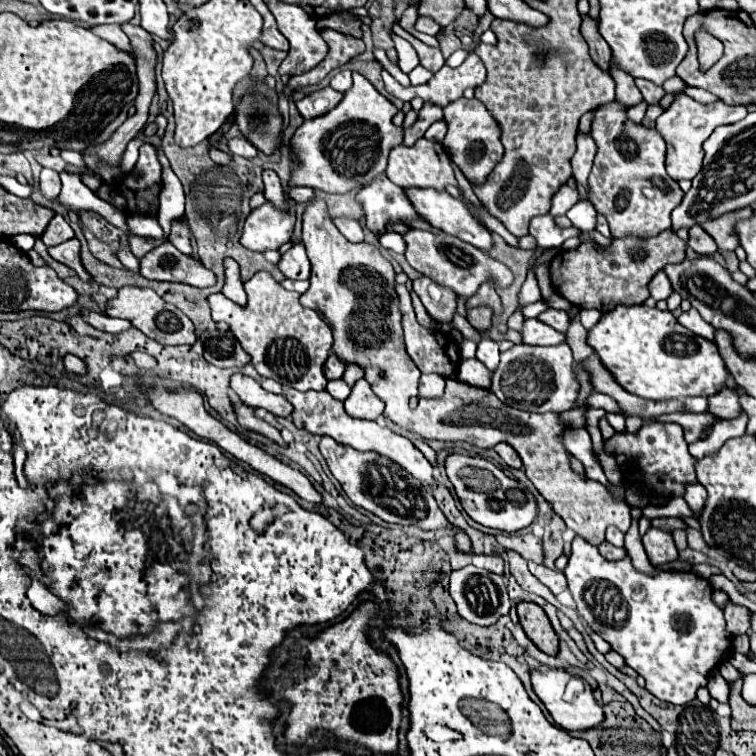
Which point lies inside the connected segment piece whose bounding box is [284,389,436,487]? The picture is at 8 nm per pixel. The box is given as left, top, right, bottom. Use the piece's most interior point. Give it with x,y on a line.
318,412

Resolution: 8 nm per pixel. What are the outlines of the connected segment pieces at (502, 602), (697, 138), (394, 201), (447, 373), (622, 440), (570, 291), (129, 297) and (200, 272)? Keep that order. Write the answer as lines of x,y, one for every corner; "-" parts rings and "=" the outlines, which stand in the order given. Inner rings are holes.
466,565
458,571
452,571
452,575
450,575
450,595
458,605
458,613
474,625
492,625
492,623
498,621
500,615
506,615
510,611
508,591
506,591
502,575
480,569
476,565
=
686,93
674,95
672,105
656,119
656,131
664,137
666,141
666,171
672,179
682,181
682,179
694,179
702,167
702,143
712,135
712,131
724,123
736,123
746,117
746,107
742,105
726,105
722,101
710,103
710,105
700,105
694,99
690,99
=
386,175
362,188
356,195
356,200
364,211
364,227
376,235
384,235
388,223
408,223
412,219
420,219
412,207
412,201
406,199
402,187
388,183
=
396,285
396,293
400,297
400,309
404,315
404,341
406,341
406,351
412,357
412,361
418,365
418,369
422,373
438,373
446,379
456,379
456,371
458,371
458,363
460,363
460,353
458,353
458,345
456,341
442,331
428,331
424,329
418,321
416,321
416,313
412,307
412,299
410,293
404,285
=
648,421
636,433
624,431
614,433
610,439
604,439
604,451
614,459
626,455
628,471
624,475
626,487
638,487
648,499
672,499
682,497
688,483
696,483
696,457
690,455
684,431
676,423
=
664,231
652,239
614,239
606,251
594,249
588,241
572,251
560,251
550,261
550,281
558,295
566,297
578,309
598,309
602,313
612,311
618,305
640,305
648,299
648,281
668,263
680,263
686,253
686,243
674,233
-
634,249
642,249
644,257
634,259
=
140,287
118,289
118,295
108,301
106,315
128,319
136,329
140,329
142,333
146,333
148,337
156,339
162,345
192,345
196,341
192,321
178,307
160,299
152,289
140,289
=
162,243
140,261
140,273
146,279
178,281
192,287
210,287
216,283
212,271
208,271
198,259
180,253
172,243

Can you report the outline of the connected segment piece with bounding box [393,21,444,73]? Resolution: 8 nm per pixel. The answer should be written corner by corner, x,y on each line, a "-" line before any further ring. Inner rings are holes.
398,21
394,23
393,31
412,43
412,47
416,49
416,53
418,53
418,57
420,57
420,65
422,65
422,67
426,67
426,69
432,71
432,73
440,71
440,67
444,65
444,57
442,57
440,49
434,49
434,47
424,45
422,41
418,41
416,37
401,28

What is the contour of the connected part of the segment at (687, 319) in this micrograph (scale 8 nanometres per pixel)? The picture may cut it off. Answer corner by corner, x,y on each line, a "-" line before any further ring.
696,309
682,311
680,317
678,317
678,321
680,321
686,329
690,329
692,333
696,333
696,335
700,335
700,337
706,337
706,339
714,339
714,327
712,327
710,323
706,323

